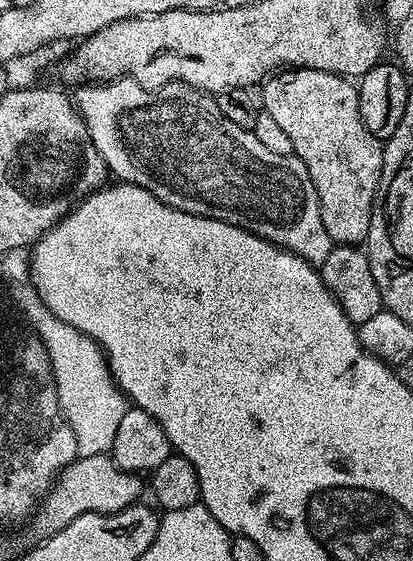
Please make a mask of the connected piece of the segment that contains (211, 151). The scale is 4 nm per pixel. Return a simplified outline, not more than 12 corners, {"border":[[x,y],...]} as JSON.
{"border":[[72,94],[107,171],[305,262],[336,244],[308,168],[215,95]]}

